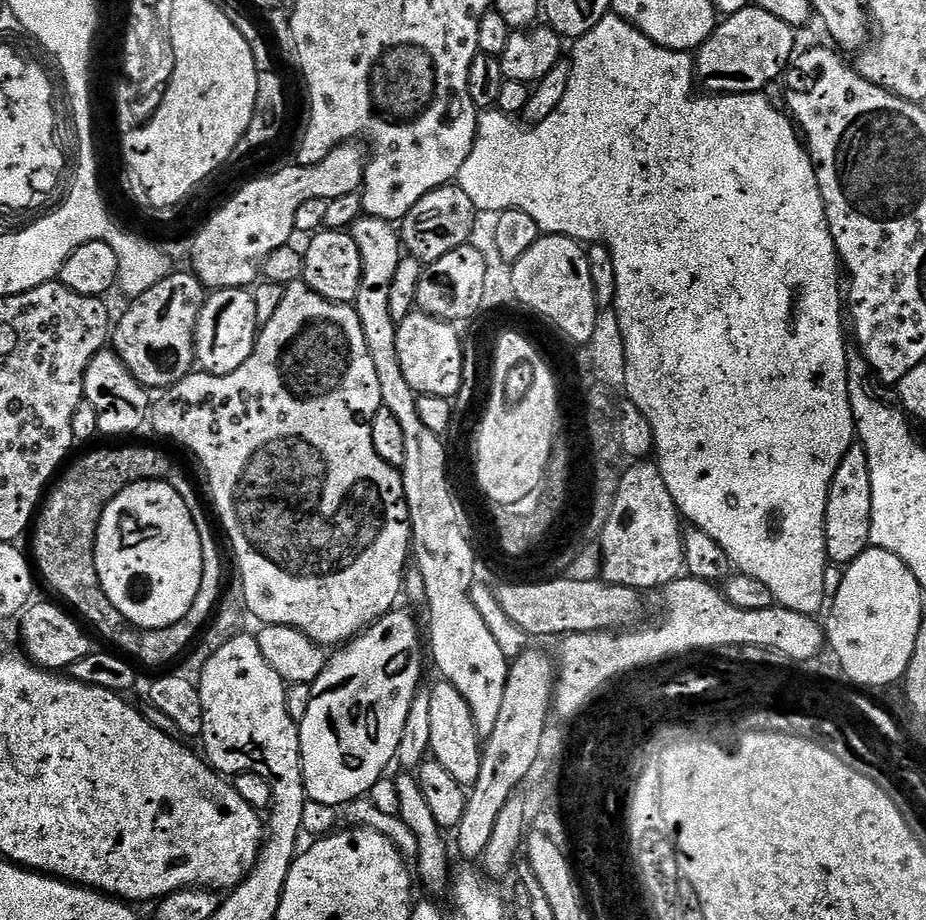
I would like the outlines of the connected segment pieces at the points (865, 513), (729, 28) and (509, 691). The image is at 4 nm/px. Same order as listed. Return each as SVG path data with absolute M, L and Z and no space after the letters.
M856 442L838 462L826 498L826 554L833 565L854 563L870 547L870 462L866 450Z
M749 6L738 10L733 16L724 16L717 23L716 29L706 38L706 42L695 53L694 76L708 94L760 94L767 84L772 84L784 72L784 67L793 63L797 55L797 29L791 28L786 22L774 18L774 14L766 14L766 10Z
M535 646L525 648L519 657L509 663L506 694L502 697L502 710L498 710L498 723L494 725L494 734L483 741L480 754L482 770L478 770L478 782L470 786L462 822L454 829L456 848L464 862L476 862L483 857L502 806L517 793L519 788L516 787L527 776L533 775L532 767L538 758L542 732L550 724L548 712L550 716L555 683L556 674L549 653L547 656L539 652Z

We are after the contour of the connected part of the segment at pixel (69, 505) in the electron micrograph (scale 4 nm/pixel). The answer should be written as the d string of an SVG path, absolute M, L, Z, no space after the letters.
M136 444L129 448L104 448L101 452L88 452L81 460L73 459L63 469L62 475L55 481L56 489L54 484L35 517L31 555L39 575L40 572L44 575L45 582L85 625L93 624L97 637L108 632L108 624L116 624L116 615L120 613L110 598L106 598L106 590L102 590L96 569L96 531L100 519L108 503L122 489L137 484L139 480L168 480L167 456L167 451L139 448Z

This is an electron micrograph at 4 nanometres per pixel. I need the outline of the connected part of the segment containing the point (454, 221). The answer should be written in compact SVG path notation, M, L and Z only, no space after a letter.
M458 184L444 185L422 198L400 221L398 228L401 245L407 255L427 266L458 246L471 241L478 219L476 207Z

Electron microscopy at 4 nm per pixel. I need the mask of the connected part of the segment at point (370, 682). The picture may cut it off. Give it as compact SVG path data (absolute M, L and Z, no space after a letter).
M393 610L387 612L380 620L370 628L364 629L359 636L349 640L339 650L327 657L322 674L318 674L318 678L312 684L312 701L310 702L310 710L306 710L306 718L302 718L302 722L298 725L300 729L300 765L304 771L304 791L307 799L312 800L316 804L325 804L328 808L336 808L339 806L347 806L351 800L359 800L367 797L371 793L374 785L379 780L385 779L384 772L389 767L393 767L396 751L398 750L398 742L402 742L402 730L406 727L406 714L410 714L410 706L414 702L416 692L422 687L420 680L420 640L422 644L422 632L416 629L416 620L408 612L400 612L401 610Z

